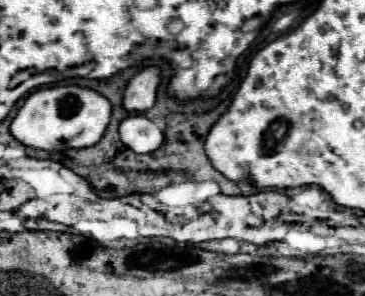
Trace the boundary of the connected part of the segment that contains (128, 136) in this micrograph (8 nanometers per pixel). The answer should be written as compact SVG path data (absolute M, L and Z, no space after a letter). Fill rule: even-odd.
M129 116L121 122L119 128L121 142L137 154L149 154L161 148L165 142L163 132L157 130L157 124L145 116ZM159 136L159 138L157 138Z

